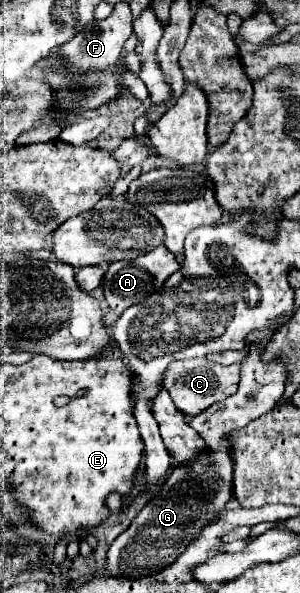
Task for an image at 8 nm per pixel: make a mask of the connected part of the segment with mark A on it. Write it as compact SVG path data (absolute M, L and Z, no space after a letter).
M159 245L153 251L149 251L145 255L139 255L137 259L111 263L109 269L107 269L107 273L105 273L105 277L103 277L103 293L105 293L105 299L107 299L109 307L115 313L121 313L127 307L131 307L133 303L139 303L149 293L159 291L163 287L165 279L169 275L173 275L179 267L181 265L175 261L175 255L165 245Z

